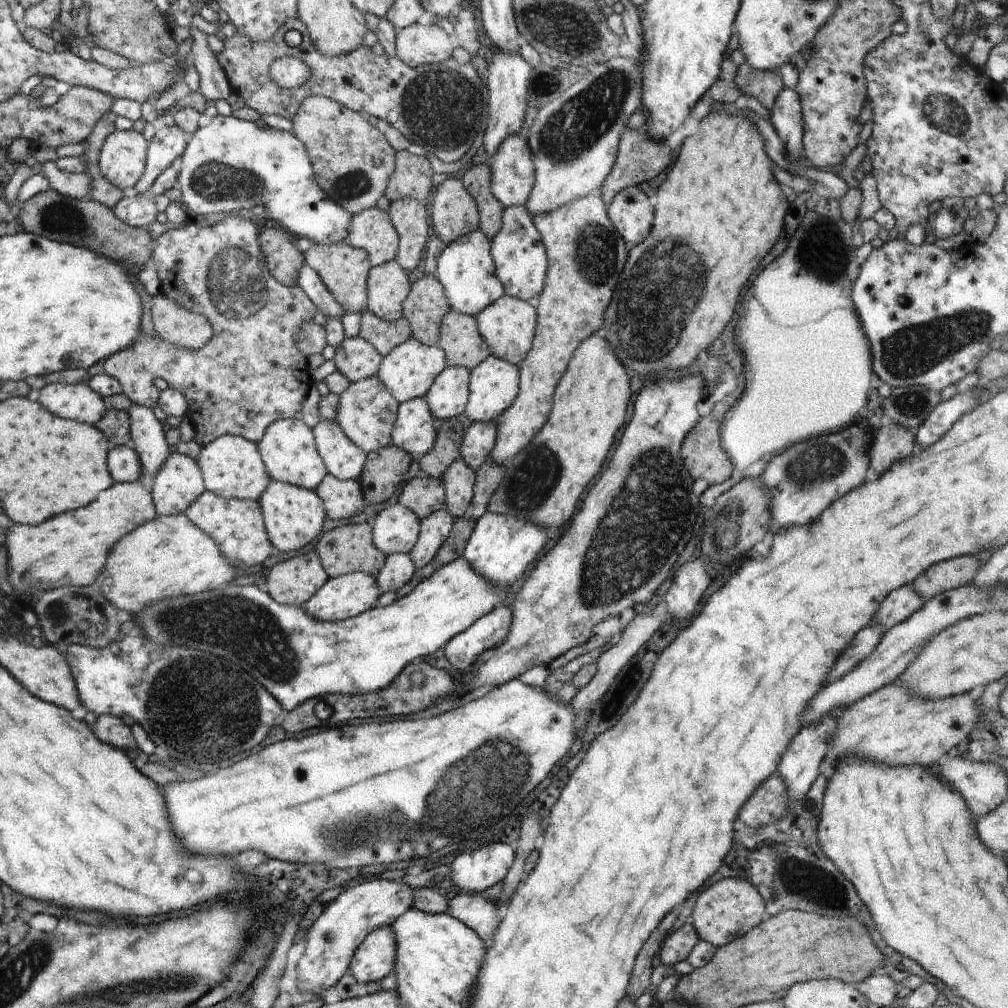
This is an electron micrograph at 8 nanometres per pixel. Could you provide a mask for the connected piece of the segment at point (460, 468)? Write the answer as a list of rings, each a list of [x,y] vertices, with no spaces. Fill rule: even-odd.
[[[459,457],[442,477],[445,487],[445,505],[447,512],[454,518],[462,517],[472,503],[473,489],[477,472],[472,470]]]

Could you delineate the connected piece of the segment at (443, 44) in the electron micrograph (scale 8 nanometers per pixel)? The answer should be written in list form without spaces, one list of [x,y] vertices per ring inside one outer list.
[[[415,23],[402,28],[402,31],[395,35],[395,56],[409,68],[439,64],[451,58],[454,50],[451,36],[436,24],[423,26]]]

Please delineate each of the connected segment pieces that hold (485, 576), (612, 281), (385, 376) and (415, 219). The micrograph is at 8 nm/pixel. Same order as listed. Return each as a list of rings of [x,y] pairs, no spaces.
[[[487,511],[476,522],[461,558],[484,581],[504,589],[520,581],[551,536],[549,530],[522,521],[519,517],[503,516]]]
[[[601,187],[596,188],[586,197],[564,204],[557,210],[537,213],[533,216],[533,224],[540,232],[547,251],[548,273],[539,297],[539,304],[535,308],[537,324],[532,348],[519,368],[519,394],[510,408],[496,418],[498,433],[490,459],[500,464],[506,464],[512,456],[521,452],[521,449],[532,441],[548,421],[556,386],[568,369],[578,346],[601,329],[604,323],[604,310],[612,296],[612,288],[618,284],[618,276],[626,262],[626,242],[608,217],[607,205],[602,200]]]
[[[411,337],[383,357],[377,376],[400,404],[411,399],[426,397],[435,382],[436,376],[439,376],[440,372],[443,372],[446,368],[446,358],[442,348],[437,345],[423,344]]]
[[[403,197],[391,202],[387,214],[399,237],[395,262],[404,271],[412,271],[424,259],[430,239],[429,208],[411,197]]]

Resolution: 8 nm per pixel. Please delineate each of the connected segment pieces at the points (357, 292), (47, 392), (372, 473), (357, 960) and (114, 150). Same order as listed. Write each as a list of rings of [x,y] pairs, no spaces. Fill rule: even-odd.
[[[311,242],[311,246],[303,252],[303,256],[305,264],[320,276],[322,283],[346,313],[366,311],[367,277],[372,267],[367,251],[349,246],[344,242],[330,245]]]
[[[87,382],[65,384],[48,383],[34,395],[37,402],[56,416],[64,416],[75,422],[96,425],[103,419],[104,402]]]
[[[393,444],[368,453],[358,479],[366,502],[379,504],[391,498],[412,462],[409,453]]]
[[[391,927],[378,928],[356,948],[349,973],[359,984],[380,982],[395,968],[396,940]]]
[[[116,129],[100,150],[100,173],[113,186],[132,191],[146,171],[146,146],[142,133]]]

